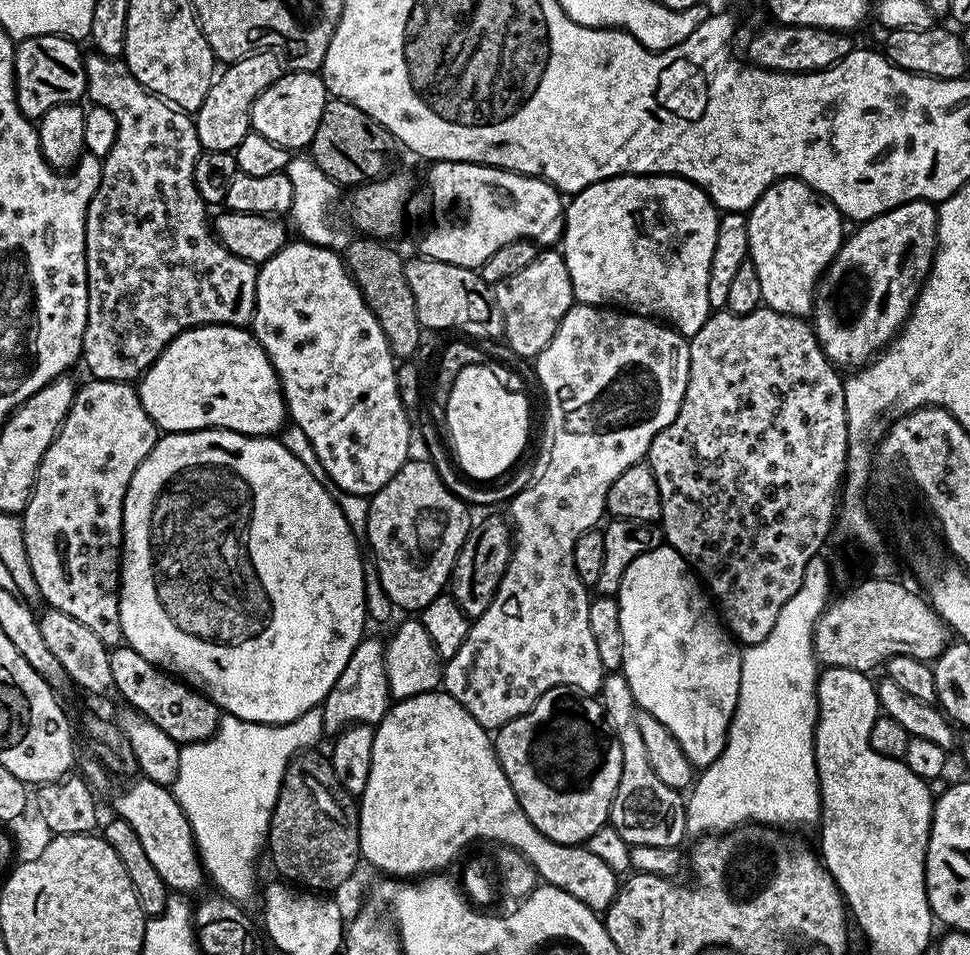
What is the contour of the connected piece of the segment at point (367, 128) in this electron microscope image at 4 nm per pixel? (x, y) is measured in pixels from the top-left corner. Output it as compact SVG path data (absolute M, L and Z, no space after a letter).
M335 98L329 99L322 110L322 122L318 122L310 145L313 163L339 186L359 186L381 179L389 171L388 163L396 151L396 139L388 133L386 126L374 122L374 118L358 110L358 106Z

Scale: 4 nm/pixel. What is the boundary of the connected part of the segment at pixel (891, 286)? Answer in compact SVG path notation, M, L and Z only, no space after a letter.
M911 200L872 220L865 220L856 233L849 235L840 245L838 254L825 268L820 283L816 286L816 299L812 306L810 323L816 329L816 337L826 358L837 369L859 370L900 335L900 329L908 320L916 296L936 255L936 217L938 208L927 200Z

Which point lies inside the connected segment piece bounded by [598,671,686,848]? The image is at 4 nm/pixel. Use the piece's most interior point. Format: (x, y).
(645, 811)

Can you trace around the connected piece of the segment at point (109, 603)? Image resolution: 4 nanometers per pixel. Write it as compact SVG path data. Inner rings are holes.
M95 378L87 382L89 384L81 383L77 387L74 402L36 471L32 497L22 513L24 541L41 597L45 601L48 599L51 607L90 626L90 630L94 630L104 644L116 646L122 640L120 570L124 543L124 499L134 478L134 470L138 470L146 454L154 450L158 429L142 406L139 391L131 383Z

